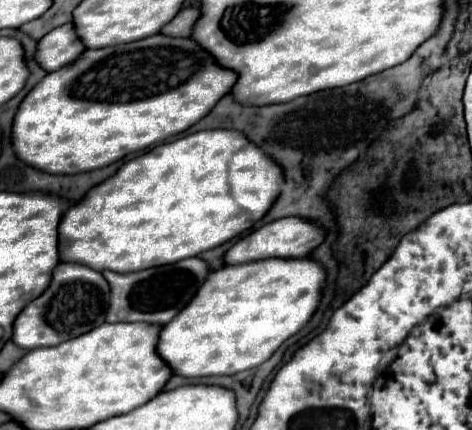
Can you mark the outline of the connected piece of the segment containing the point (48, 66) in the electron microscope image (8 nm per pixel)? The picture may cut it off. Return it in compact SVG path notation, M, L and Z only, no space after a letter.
M72 22L58 26L38 42L36 60L46 72L54 72L78 58L86 50Z

